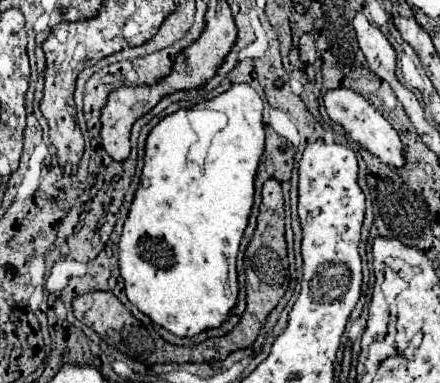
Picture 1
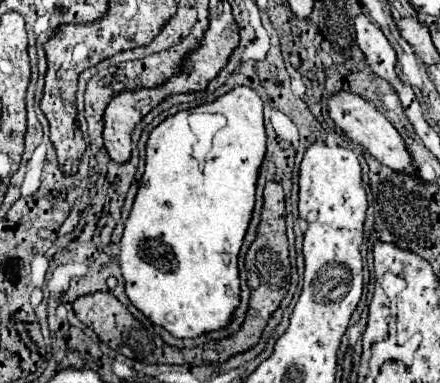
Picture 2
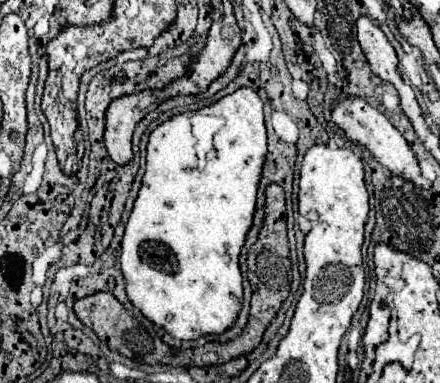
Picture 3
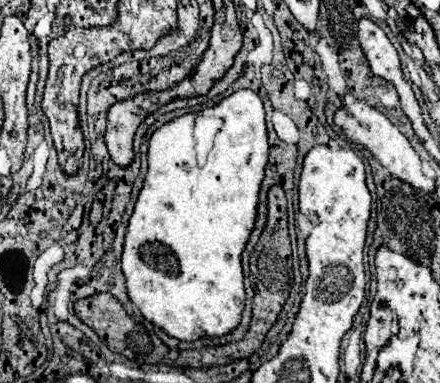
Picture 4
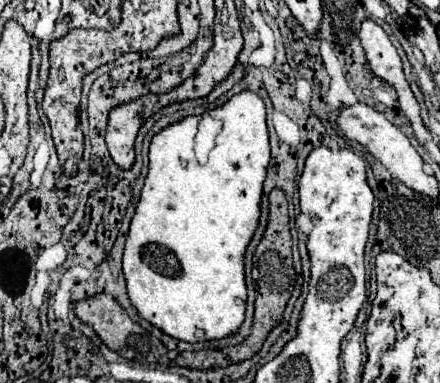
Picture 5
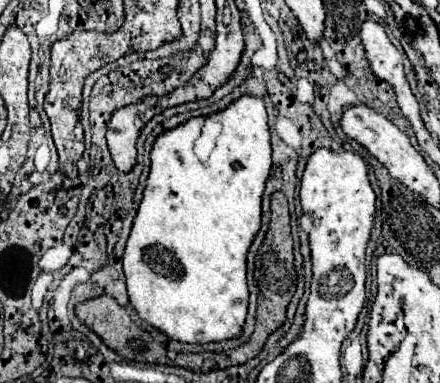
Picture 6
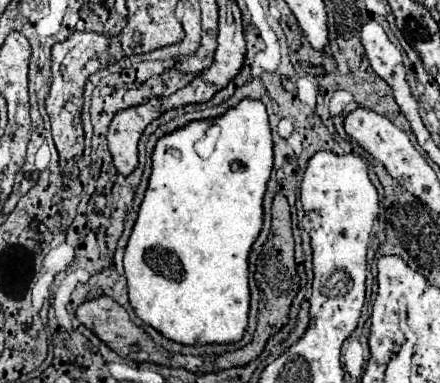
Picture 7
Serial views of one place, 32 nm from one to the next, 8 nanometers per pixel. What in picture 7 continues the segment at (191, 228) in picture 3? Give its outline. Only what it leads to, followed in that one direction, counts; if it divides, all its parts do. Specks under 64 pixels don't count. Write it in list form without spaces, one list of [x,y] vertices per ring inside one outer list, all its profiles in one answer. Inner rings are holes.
[[[240,100],[234,108],[226,110],[222,116],[208,118],[208,120],[192,120],[184,128],[178,128],[166,136],[162,136],[156,142],[156,148],[152,152],[152,174],[148,180],[148,188],[144,194],[144,200],[138,210],[136,224],[132,228],[132,234],[126,244],[124,252],[124,272],[128,280],[128,296],[130,304],[140,320],[156,328],[160,334],[164,334],[168,340],[180,342],[180,344],[216,344],[216,342],[238,342],[244,334],[248,310],[250,310],[250,290],[248,290],[248,254],[250,248],[260,234],[262,228],[262,198],[266,190],[266,182],[272,172],[272,134],[268,126],[266,106],[262,100]],[[194,122],[210,122],[204,138],[194,142]]]

